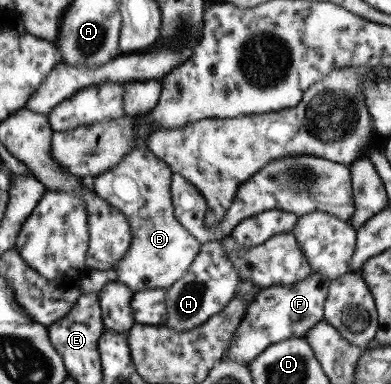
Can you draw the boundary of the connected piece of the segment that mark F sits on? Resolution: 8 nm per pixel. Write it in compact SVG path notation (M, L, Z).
M312 271L302 281L285 286L276 284L261 289L254 302L247 307L246 316L235 331L235 337L231 340L225 354L226 358L248 365L270 345L286 339L305 337L307 331L323 321L323 308L330 282L330 279L320 272Z

